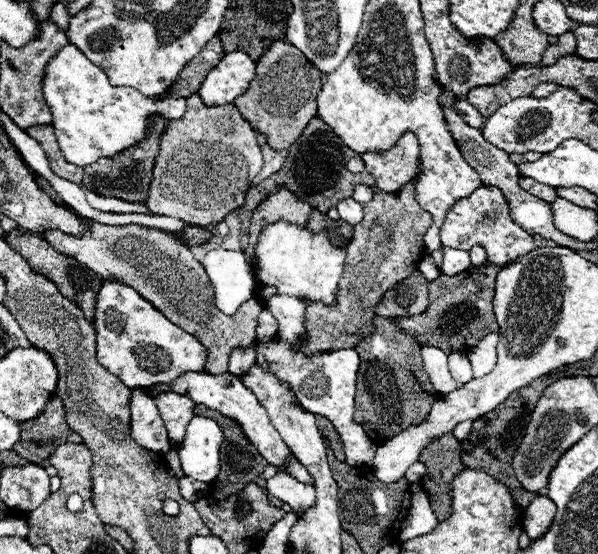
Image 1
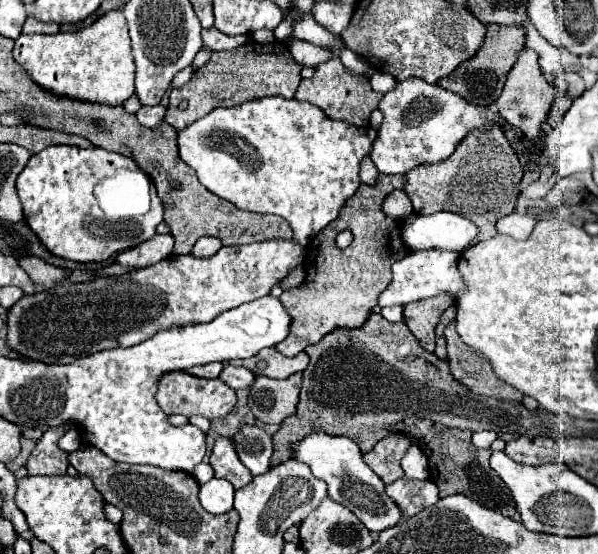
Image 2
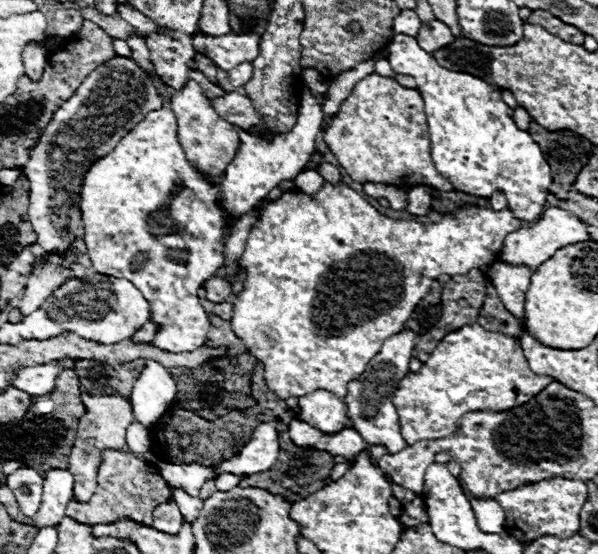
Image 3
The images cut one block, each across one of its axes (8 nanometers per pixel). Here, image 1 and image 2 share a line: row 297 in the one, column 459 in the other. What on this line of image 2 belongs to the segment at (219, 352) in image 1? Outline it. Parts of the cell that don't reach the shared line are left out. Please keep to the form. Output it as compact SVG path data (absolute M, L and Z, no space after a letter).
M490 124L488 130L470 130L466 138L456 146L454 154L436 164L422 164L412 168L406 174L404 192L412 200L416 214L432 214L432 212L456 212L472 220L480 234L472 242L480 242L492 238L496 234L496 220L510 214L514 210L516 198L520 194L522 180L522 164L510 146L504 130L500 126Z

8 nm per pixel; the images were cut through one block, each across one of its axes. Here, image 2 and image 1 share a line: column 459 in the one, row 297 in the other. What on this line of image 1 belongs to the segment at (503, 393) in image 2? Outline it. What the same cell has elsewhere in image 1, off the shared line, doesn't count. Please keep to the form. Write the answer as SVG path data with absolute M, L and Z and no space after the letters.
M414 180L402 188L400 196L376 192L372 202L364 204L364 220L354 226L354 236L348 244L336 304L326 306L322 302L312 302L306 308L306 326L310 336L306 352L354 348L360 338L374 330L374 306L380 302L382 294L390 290L390 286L418 268L422 256L426 254L424 234L430 224L432 216L422 210L414 198Z

